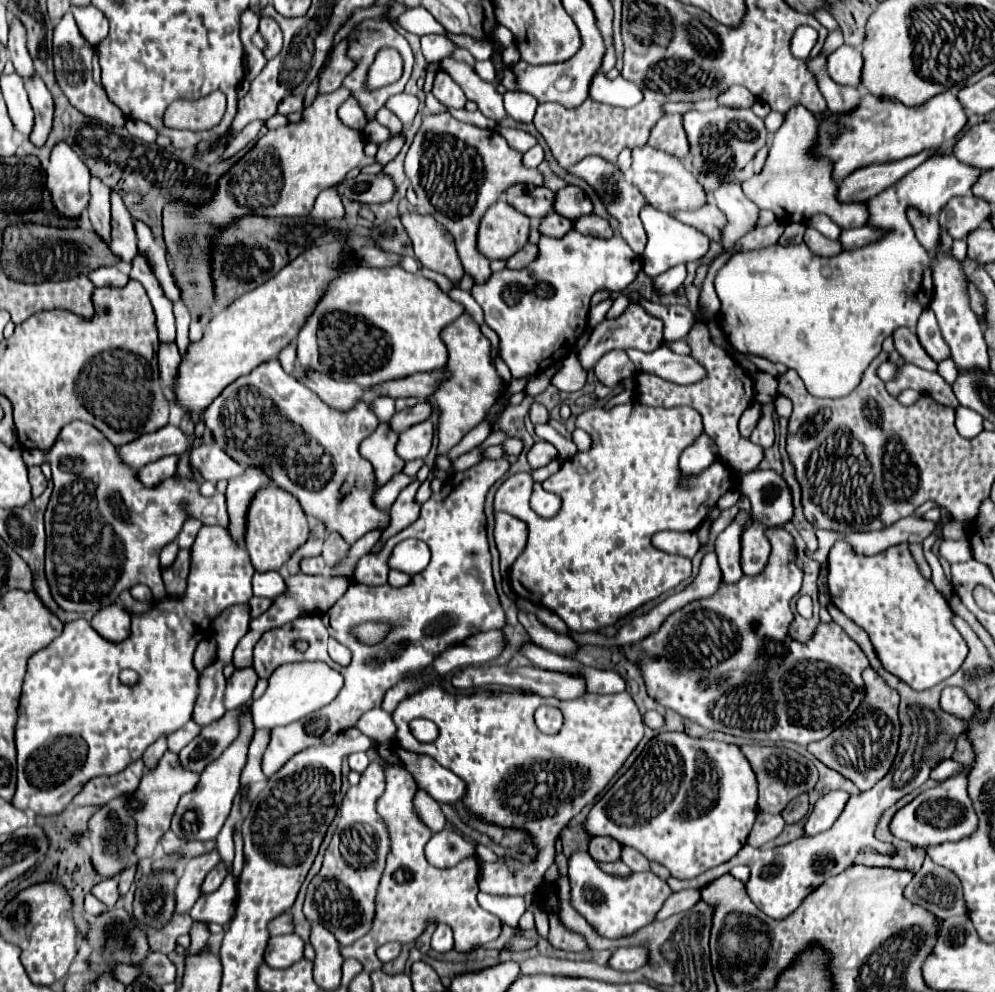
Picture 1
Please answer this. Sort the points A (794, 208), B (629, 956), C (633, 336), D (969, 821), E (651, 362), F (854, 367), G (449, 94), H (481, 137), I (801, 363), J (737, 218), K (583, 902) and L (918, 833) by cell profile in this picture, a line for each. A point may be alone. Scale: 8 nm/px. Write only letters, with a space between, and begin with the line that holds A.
A
B
C
D L
E
F I
G
H
J
K

